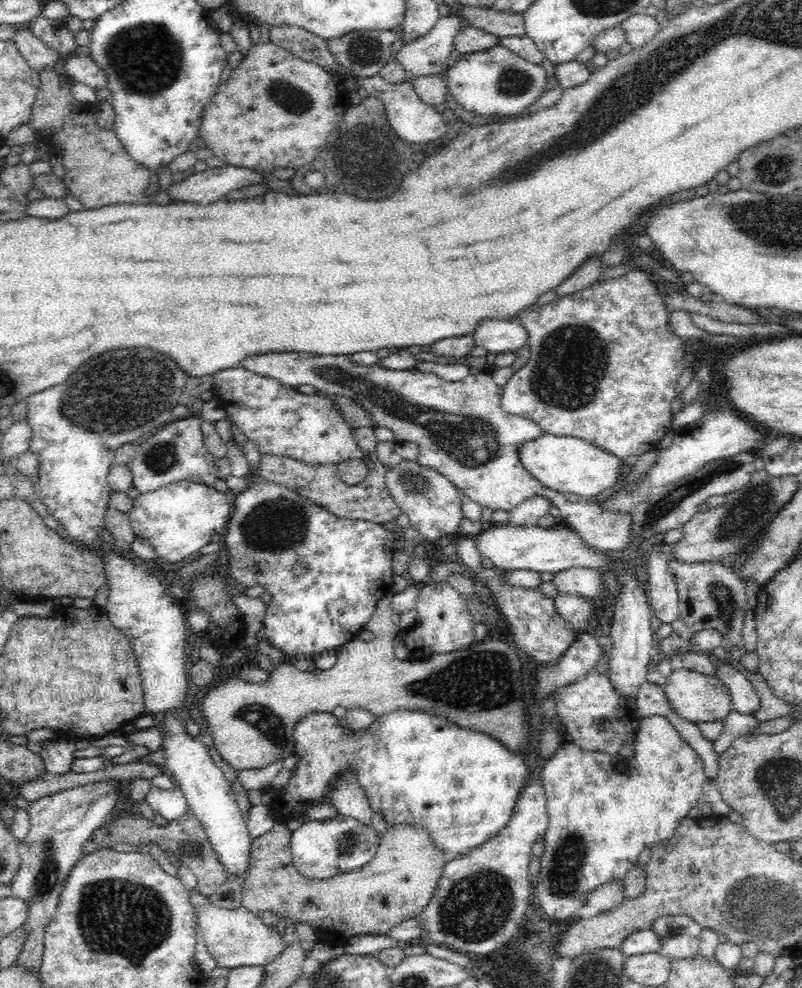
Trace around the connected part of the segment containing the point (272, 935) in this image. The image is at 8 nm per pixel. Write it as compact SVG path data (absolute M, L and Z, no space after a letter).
M190 889L189 898L207 950L217 962L217 966L225 971L239 966L263 967L272 962L282 950L286 950L286 944L292 941L285 937L283 931L278 931L278 927L267 926L262 919L246 908L240 907L237 910L218 908L199 889Z

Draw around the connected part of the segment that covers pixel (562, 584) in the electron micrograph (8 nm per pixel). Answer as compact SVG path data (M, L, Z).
M569 568L554 573L551 581L559 593L582 596L587 599L593 596L604 598L609 589L599 571L587 568Z

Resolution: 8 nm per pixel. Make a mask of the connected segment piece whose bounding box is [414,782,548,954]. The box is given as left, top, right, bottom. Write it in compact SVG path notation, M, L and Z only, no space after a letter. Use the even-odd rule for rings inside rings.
M532 782L520 791L520 796L513 808L512 818L504 825L504 828L500 829L500 832L465 855L455 856L444 864L428 906L420 914L414 916L423 930L422 936L419 936L417 941L423 942L424 945L446 944L451 950L461 953L472 952L472 954L488 954L500 948L502 944L506 944L516 934L526 912L531 910L528 896L532 894L533 890L530 890L530 887L534 885L534 882L528 879L528 863L532 857L533 842L543 840L547 826L544 785L540 782Z

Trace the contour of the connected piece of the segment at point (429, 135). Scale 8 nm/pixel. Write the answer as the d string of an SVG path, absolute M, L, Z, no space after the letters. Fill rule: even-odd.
M378 75L361 78L360 84L366 89L369 96L373 96L385 104L388 123L390 123L390 126L396 131L401 140L409 144L428 145L441 140L443 137L451 136L452 131L448 129L448 121L444 120L442 113L438 112L436 107L424 104L420 100L410 81L393 84L388 83Z

